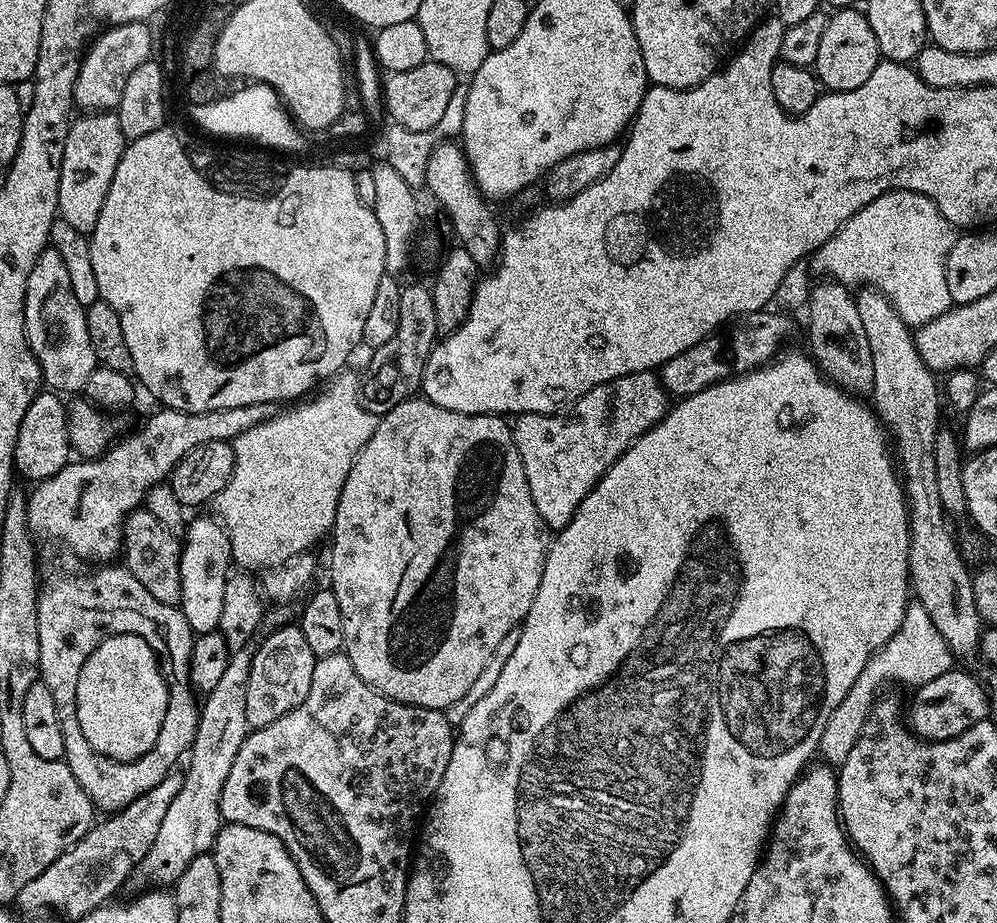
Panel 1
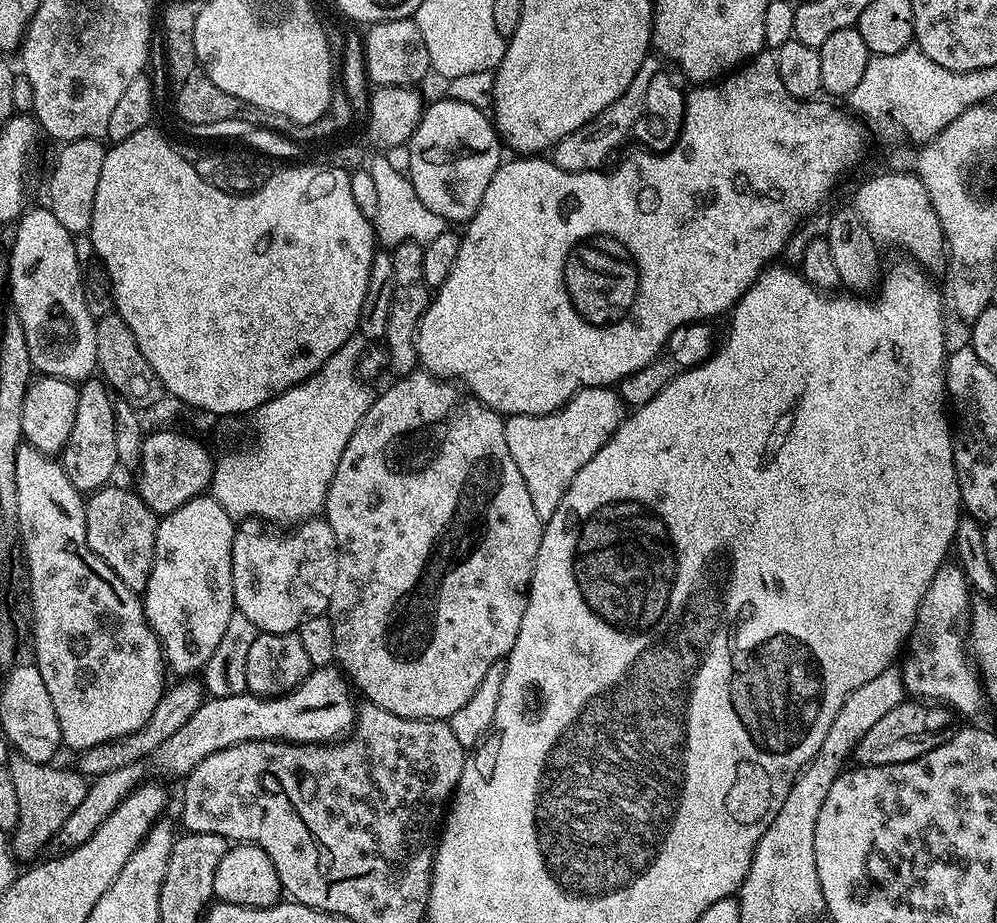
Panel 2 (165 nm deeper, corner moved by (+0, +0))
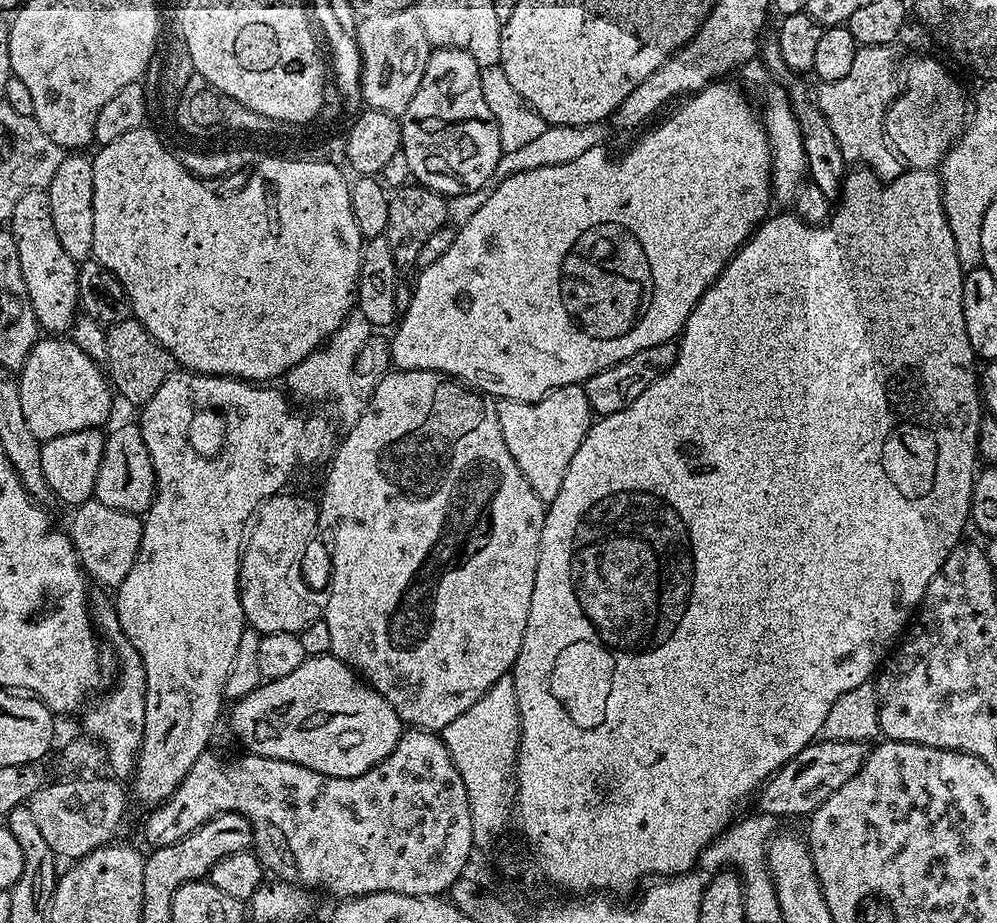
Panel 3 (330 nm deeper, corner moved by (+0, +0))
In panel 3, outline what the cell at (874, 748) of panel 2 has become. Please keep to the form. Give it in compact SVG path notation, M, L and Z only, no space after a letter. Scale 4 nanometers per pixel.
M817 739L807 744L797 756L790 758L783 766L774 772L765 784L760 785L759 811L766 816L804 816L811 817L813 812L834 794L834 790L846 786L854 774L858 774L860 767L864 765L864 759L868 757L870 748L867 743L858 740L826 740Z

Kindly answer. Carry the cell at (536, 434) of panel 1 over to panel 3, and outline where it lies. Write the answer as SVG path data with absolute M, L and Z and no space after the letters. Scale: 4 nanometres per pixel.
M579 384L553 388L534 404L519 404L516 400L500 400L496 404L498 422L502 426L502 438L510 458L522 470L526 482L538 494L538 498L551 502L558 494L562 478L570 466L570 458L578 454L578 446L586 438L594 423L594 413L586 394Z

